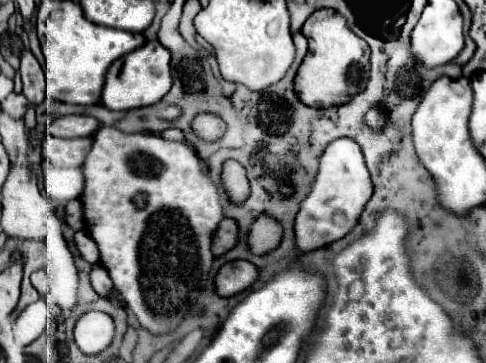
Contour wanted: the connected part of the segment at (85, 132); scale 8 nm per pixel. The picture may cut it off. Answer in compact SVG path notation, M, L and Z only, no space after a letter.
M62 116L56 118L48 134L56 138L78 138L78 136L92 136L98 130L98 120L92 116Z

